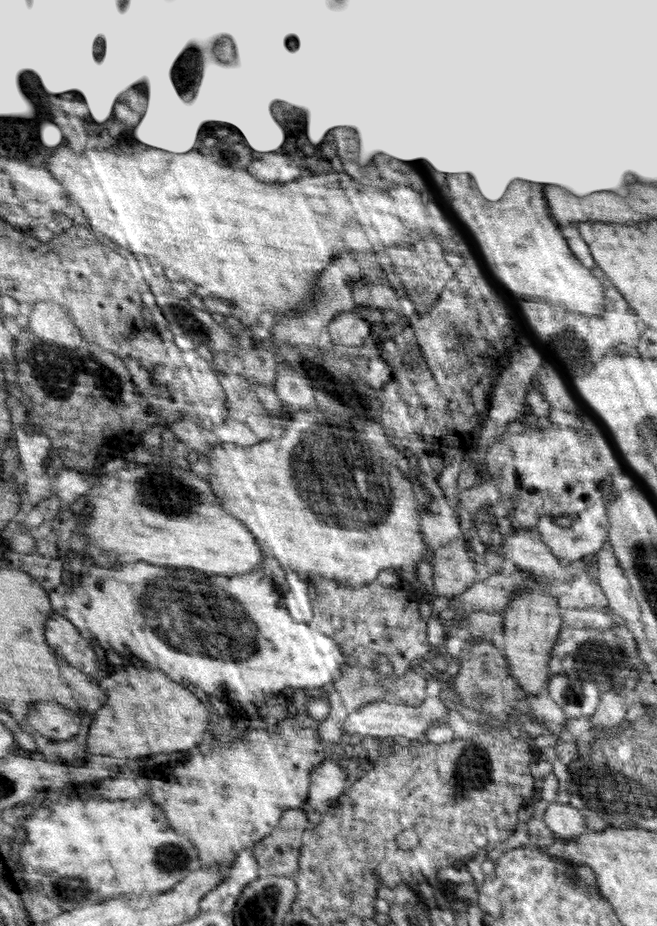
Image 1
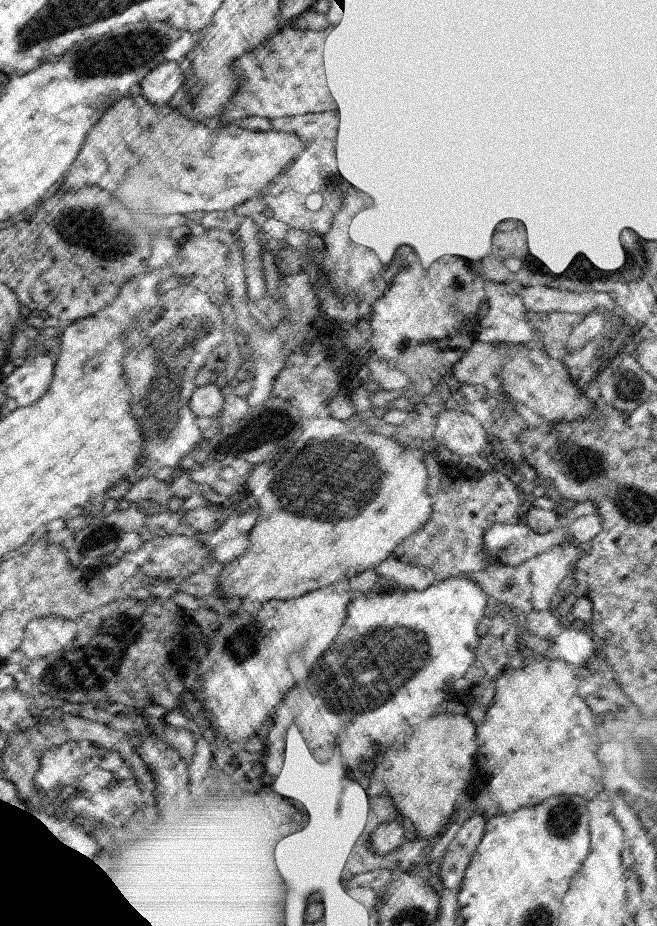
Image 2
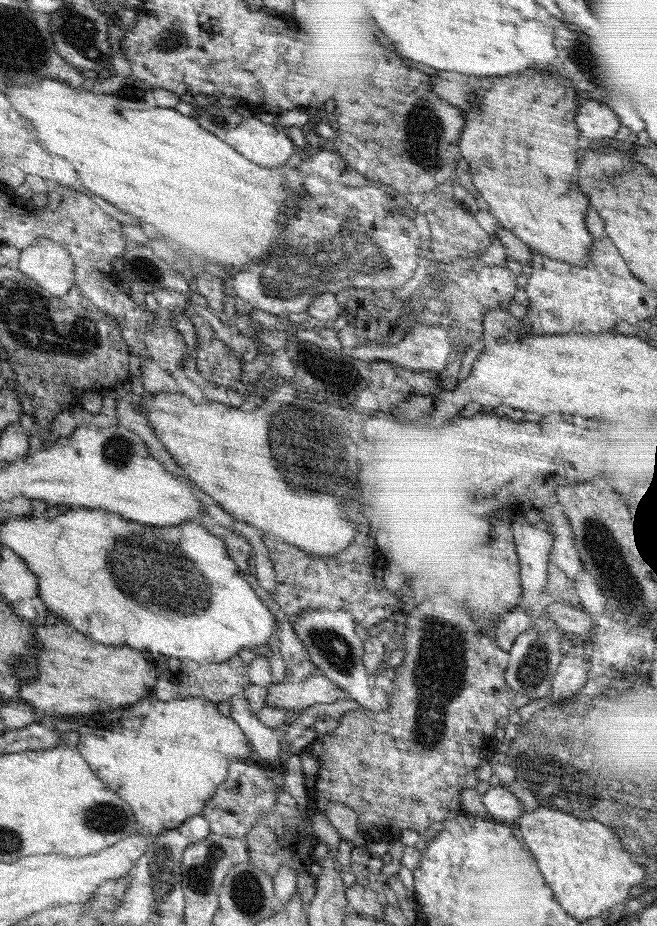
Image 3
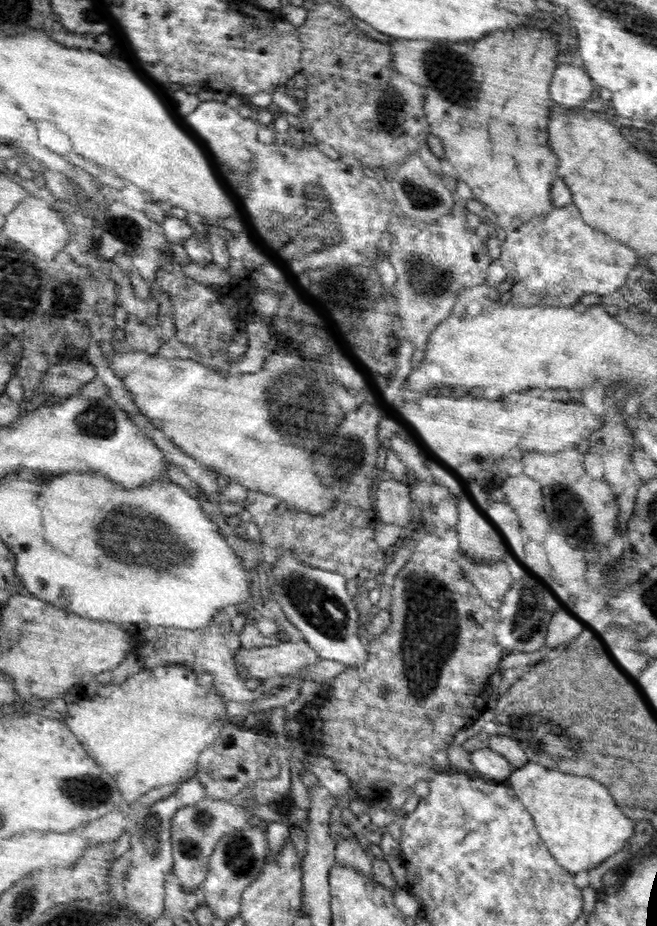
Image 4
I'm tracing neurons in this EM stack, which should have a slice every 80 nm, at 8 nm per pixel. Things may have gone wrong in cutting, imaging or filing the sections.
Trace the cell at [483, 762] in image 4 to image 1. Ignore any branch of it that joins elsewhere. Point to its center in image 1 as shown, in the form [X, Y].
[564, 821]

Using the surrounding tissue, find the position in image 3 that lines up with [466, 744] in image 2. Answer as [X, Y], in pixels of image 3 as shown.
[138, 695]

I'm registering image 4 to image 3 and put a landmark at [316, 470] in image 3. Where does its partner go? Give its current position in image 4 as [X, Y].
[309, 429]

